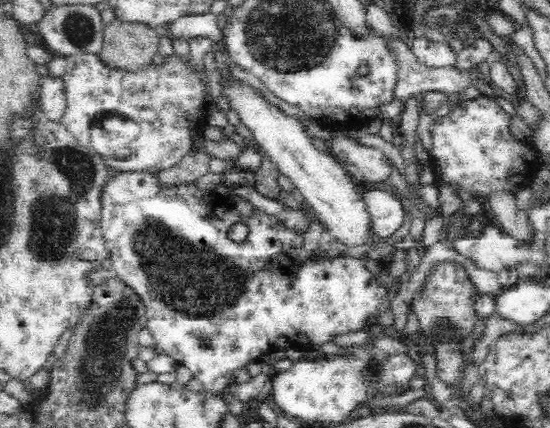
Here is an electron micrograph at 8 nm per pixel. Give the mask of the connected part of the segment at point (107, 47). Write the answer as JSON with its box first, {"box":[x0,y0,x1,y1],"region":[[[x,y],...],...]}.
{"box":[98,17,159,71],"region":[[[116,17],[103,27],[104,42],[98,53],[101,60],[115,62],[116,67],[136,71],[152,61],[159,47],[159,37],[152,27],[138,21]]]}

